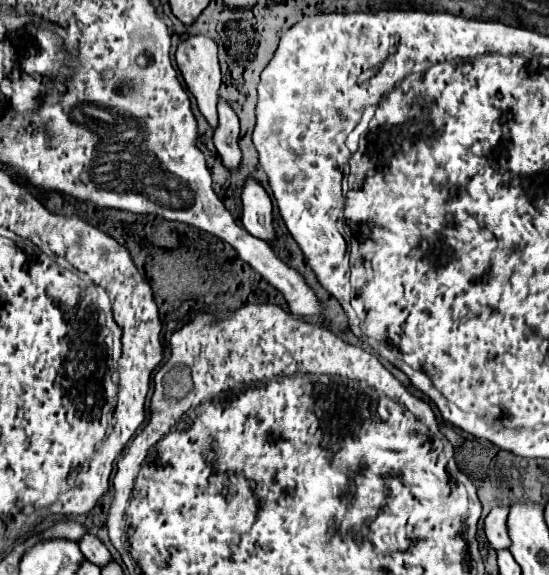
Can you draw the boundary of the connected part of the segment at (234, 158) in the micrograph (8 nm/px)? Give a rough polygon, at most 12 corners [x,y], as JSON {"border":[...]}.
{"border":[[218,100],[214,146],[222,164],[236,170],[240,124],[232,106]]}

